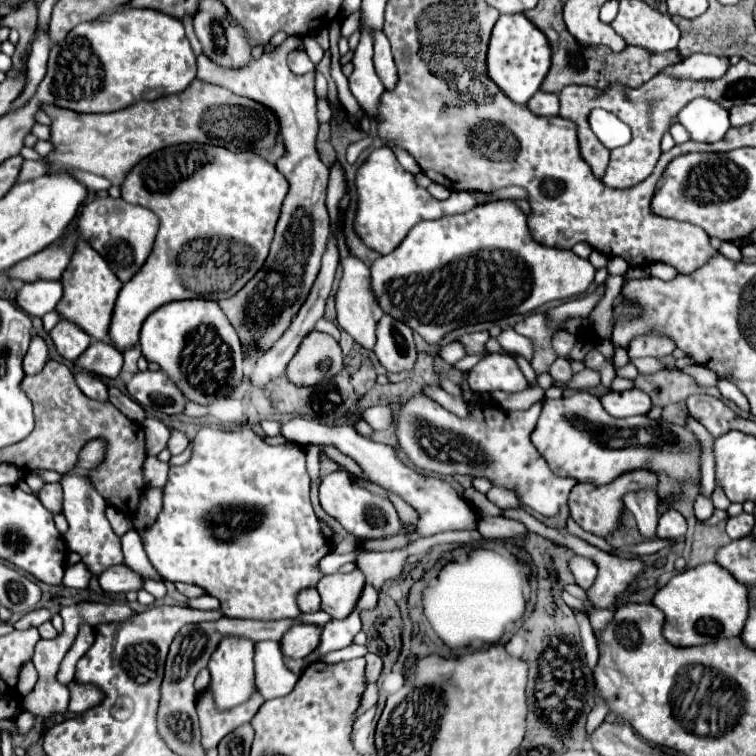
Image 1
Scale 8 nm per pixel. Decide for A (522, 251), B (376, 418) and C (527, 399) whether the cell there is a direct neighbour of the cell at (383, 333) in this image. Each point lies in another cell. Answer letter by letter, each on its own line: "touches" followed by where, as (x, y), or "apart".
A: touches (400, 321)
B: apart
C: apart

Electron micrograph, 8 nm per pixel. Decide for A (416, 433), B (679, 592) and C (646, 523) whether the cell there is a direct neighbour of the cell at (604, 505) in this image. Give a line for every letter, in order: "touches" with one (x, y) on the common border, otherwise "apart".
A: touches (569, 494)
B: apart
C: touches (637, 491)

